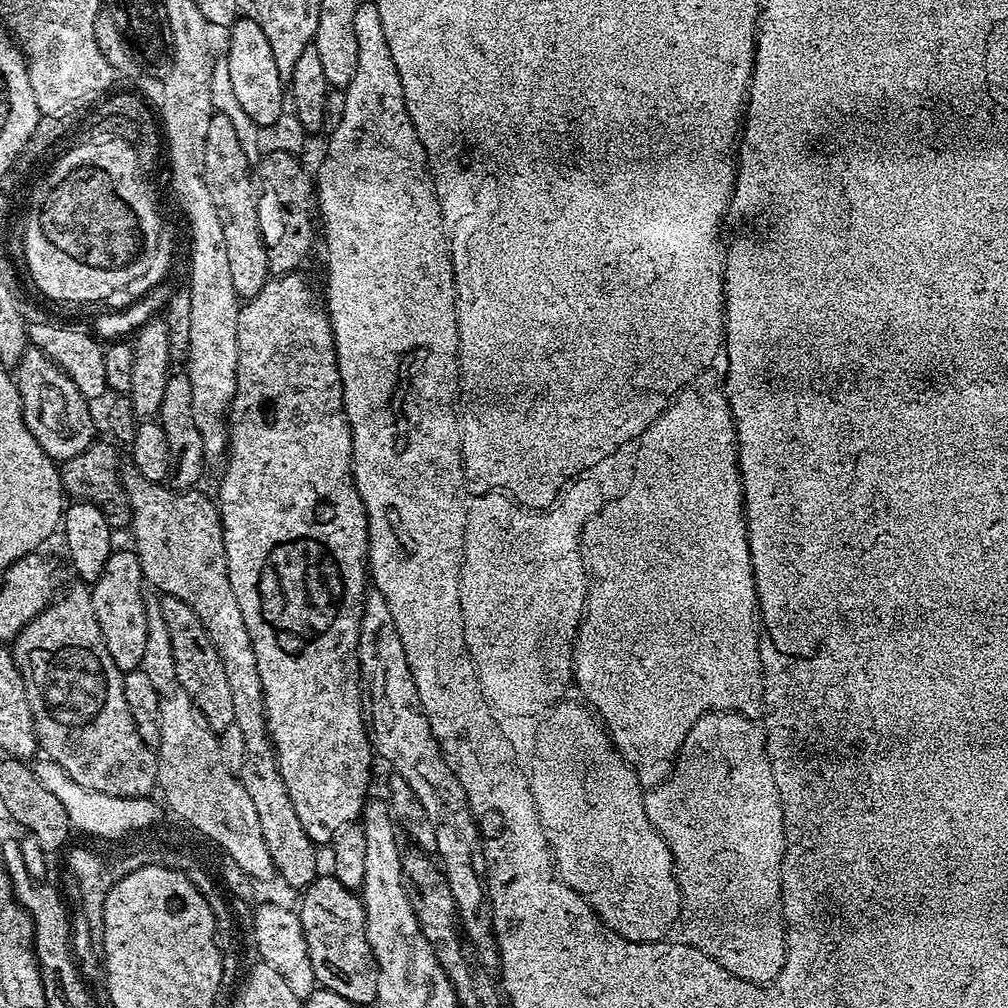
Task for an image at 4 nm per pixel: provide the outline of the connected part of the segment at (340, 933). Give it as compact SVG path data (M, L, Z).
M331 874L317 875L315 882L303 893L304 901L298 905L302 930L306 934L306 944L310 950L310 964L314 966L317 985L321 989L342 994L350 1002L358 1002L362 1006L376 1004L378 994L378 974L380 968L372 953L368 941L368 922L364 913L363 899L353 889L342 886Z

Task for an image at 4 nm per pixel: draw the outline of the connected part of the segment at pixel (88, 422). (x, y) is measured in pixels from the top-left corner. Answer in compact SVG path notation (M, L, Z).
M29 346L14 370L16 388L20 392L20 405L24 421L34 434L38 446L54 461L63 462L82 454L94 442L96 424L92 421L90 402L78 390L72 379L42 350Z

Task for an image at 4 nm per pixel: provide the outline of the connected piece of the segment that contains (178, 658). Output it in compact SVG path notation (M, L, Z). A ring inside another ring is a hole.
M164 596L160 600L162 619L166 621L166 630L170 630L170 642L174 646L174 666L176 667L176 682L184 693L196 703L196 709L206 718L208 727L219 734L226 730L226 726L234 724L234 701L230 698L230 682L226 682L226 670L222 670L222 662L202 618L173 596Z

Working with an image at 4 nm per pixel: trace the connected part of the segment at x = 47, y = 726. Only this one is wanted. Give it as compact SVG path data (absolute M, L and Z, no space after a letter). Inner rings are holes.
M75 582L64 592L64 600L53 599L48 607L31 620L27 626L11 641L12 657L18 666L18 670L24 679L26 694L30 702L32 717L36 720L36 741L41 753L47 759L58 762L78 786L86 786L86 790L94 790L98 794L110 794L118 798L134 798L135 796L148 796L151 788L155 789L158 784L158 756L147 744L142 742L138 734L138 726L134 726L134 718L130 714L130 706L126 706L126 694L124 693L124 673L114 666L114 658L110 658L110 650L106 650L106 638L102 638L102 626L98 626L98 614L94 614L94 602L92 601L92 589L87 583Z

